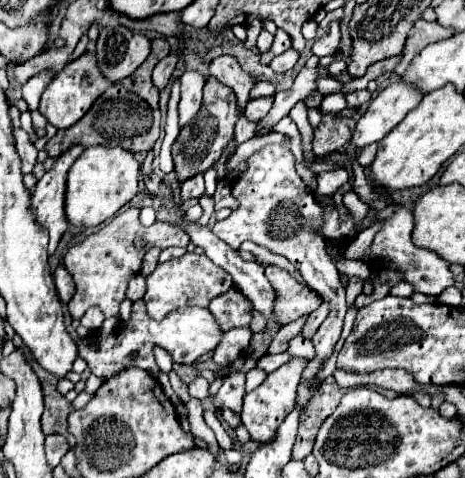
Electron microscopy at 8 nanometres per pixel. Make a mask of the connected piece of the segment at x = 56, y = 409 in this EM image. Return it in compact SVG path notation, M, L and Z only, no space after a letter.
M26 353L26 359L32 363L32 369L36 371L38 379L40 379L40 383L42 383L42 389L44 389L44 405L46 405L44 415L42 415L44 433L46 433L46 435L54 435L54 433L64 435L66 441L68 441L68 445L70 445L70 449L72 449L72 447L74 447L74 437L66 431L66 417L74 411L71 404L66 401L64 395L58 393L58 389L56 389L58 379L56 379L52 373L48 373L46 369L42 369L42 367L32 359L30 353Z

